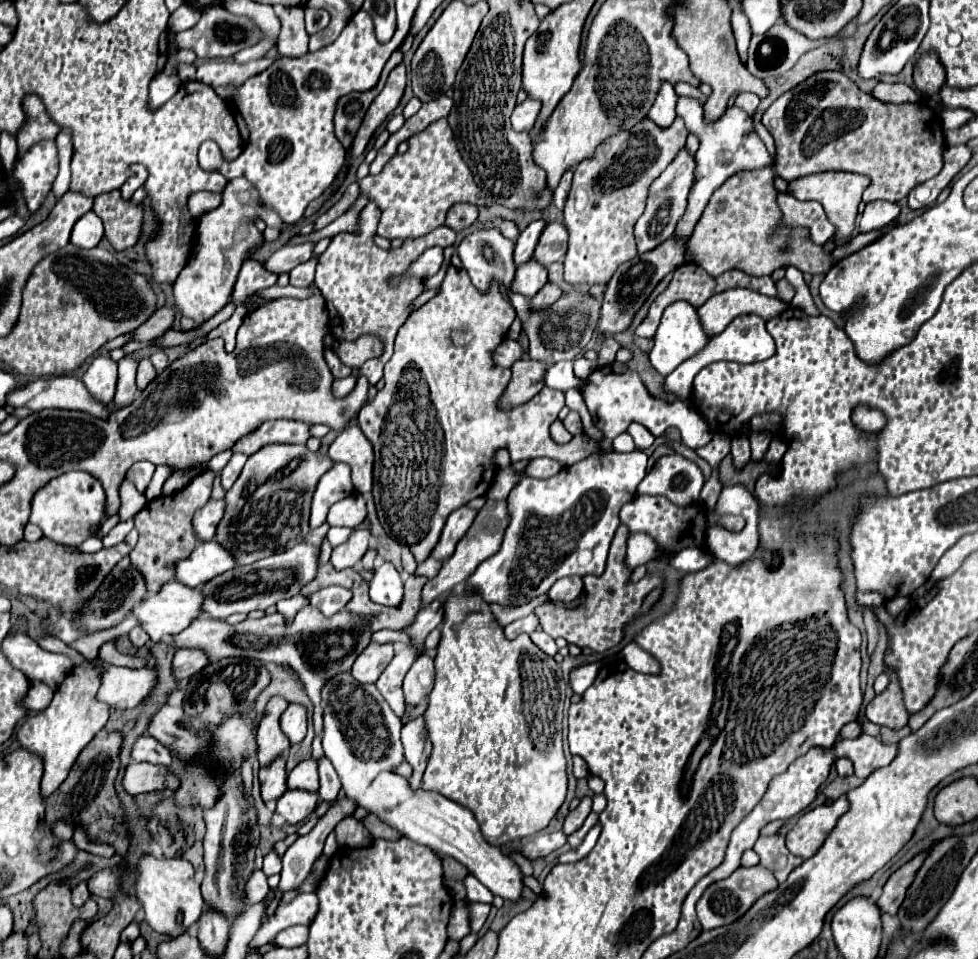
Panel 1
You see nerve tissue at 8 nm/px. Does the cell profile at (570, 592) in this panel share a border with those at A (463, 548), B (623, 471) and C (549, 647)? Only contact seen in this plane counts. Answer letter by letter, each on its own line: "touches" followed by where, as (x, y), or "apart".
A: apart
B: touches (564, 577)
C: apart

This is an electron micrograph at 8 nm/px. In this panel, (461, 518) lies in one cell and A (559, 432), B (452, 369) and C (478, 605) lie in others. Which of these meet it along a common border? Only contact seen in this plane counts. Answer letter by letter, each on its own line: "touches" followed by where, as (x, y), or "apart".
A: apart
B: touches (442, 527)
C: apart

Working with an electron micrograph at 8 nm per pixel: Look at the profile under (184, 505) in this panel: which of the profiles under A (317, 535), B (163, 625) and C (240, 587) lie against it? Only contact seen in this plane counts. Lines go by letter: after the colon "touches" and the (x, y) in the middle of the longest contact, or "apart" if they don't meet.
A: apart
B: touches (160, 586)
C: apart

